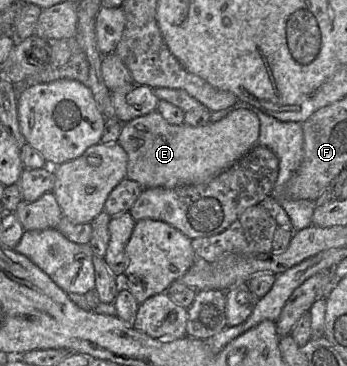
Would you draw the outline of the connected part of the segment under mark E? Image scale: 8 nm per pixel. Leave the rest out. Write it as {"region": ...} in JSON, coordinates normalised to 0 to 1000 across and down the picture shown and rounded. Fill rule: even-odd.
{"region":[[[700,295],[582,347],[533,336],[496,342],[444,303],[354,336],[337,391],[369,426],[366,489],[395,497],[412,516],[510,514],[591,503],[628,484],[744,396],[746,369],[744,317]]]}

